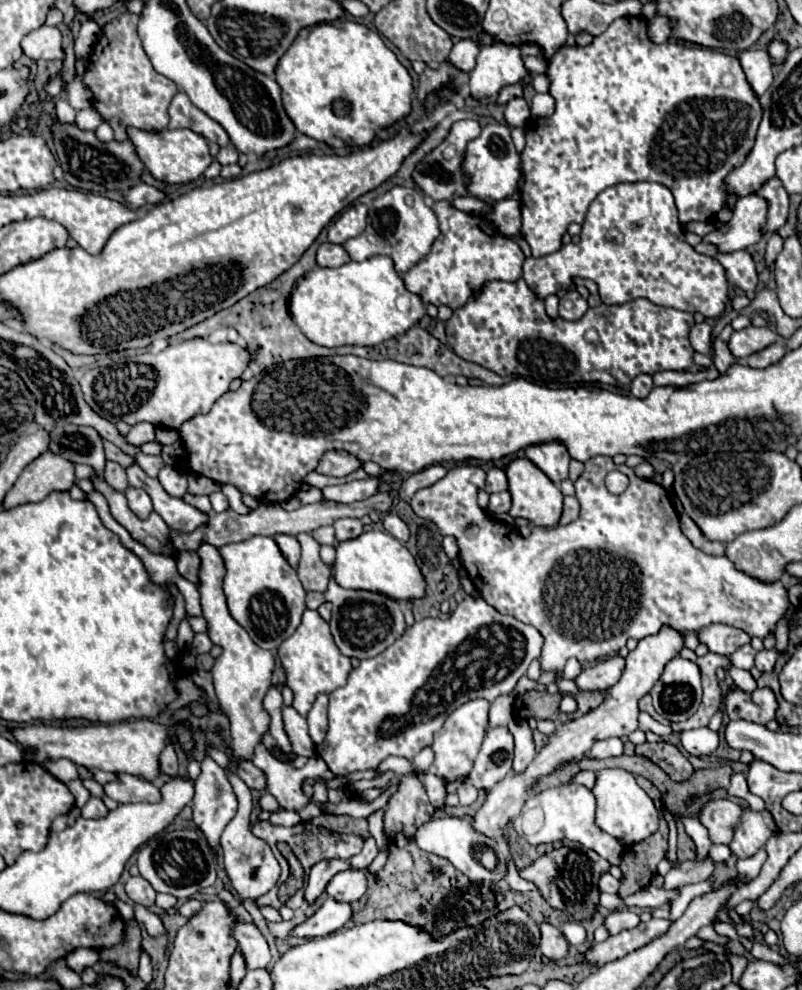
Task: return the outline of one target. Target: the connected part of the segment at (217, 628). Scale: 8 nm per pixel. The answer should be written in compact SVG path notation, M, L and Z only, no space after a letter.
M206 544L198 550L202 558L200 566L200 596L202 596L202 610L204 618L208 620L208 636L214 644L222 646L222 656L216 658L212 674L214 674L214 688L220 706L224 708L226 716L230 718L230 736L232 736L232 750L236 750L236 758L252 758L252 750L264 740L270 726L270 714L264 710L262 700L272 686L270 676L274 670L274 652L264 650L252 642L248 632L230 616L226 598L222 592L222 576L224 576L224 562L220 552Z

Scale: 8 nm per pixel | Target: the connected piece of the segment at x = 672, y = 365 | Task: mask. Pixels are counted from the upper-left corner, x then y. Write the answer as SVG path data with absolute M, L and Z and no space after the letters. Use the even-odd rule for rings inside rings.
M520 278L516 282L496 280L484 284L480 294L472 296L468 304L456 310L446 322L446 338L458 356L468 362L476 362L500 376L522 376L528 382L548 388L566 388L588 382L624 388L630 386L636 374L656 374L662 370L694 370L694 350L688 338L688 330L692 324L694 316L690 312L658 306L648 302L646 298L636 298L620 306L600 304L598 308L590 308L588 314L584 314L584 318L576 322L568 322L562 318L550 320L544 310L544 302L538 300ZM590 328L598 330L598 342L590 344L584 340L584 332Z

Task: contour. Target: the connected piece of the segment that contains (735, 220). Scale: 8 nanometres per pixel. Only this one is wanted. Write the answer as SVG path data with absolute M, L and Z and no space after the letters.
M758 194L742 196L736 202L730 222L722 230L714 230L708 236L704 236L704 242L718 244L720 252L744 250L764 236L760 226L764 226L766 212L768 202L764 202L764 198L760 198Z

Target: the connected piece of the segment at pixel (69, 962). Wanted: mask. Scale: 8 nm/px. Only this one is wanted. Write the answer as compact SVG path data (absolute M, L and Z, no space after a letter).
M78 948L66 956L66 966L78 974L84 972L86 968L94 966L96 962L98 962L98 952L92 948Z

